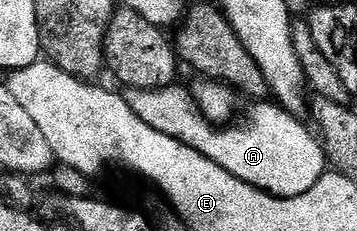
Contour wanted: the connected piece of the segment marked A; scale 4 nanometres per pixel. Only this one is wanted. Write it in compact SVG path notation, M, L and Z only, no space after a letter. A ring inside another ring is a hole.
M181 84L164 86L162 90L129 90L124 95L124 100L135 112L135 116L139 116L139 120L143 120L143 124L155 128L155 132L163 132L163 136L171 136L184 146L198 150L203 156L207 156L207 160L211 160L219 168L229 172L231 176L251 184L257 190L274 194L276 198L299 196L310 190L321 179L321 175L326 173L327 159L324 150L321 149L320 141L293 119L296 117L276 104L254 105L257 107L250 112L246 122L241 122L238 126L229 124L224 128L218 128L214 123L206 121L197 108L194 95L190 91L188 94Z

